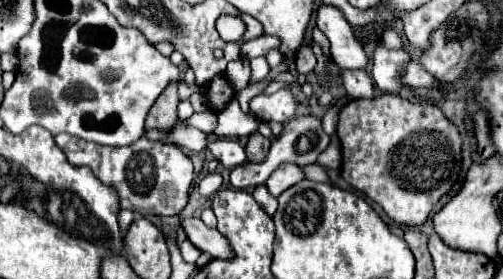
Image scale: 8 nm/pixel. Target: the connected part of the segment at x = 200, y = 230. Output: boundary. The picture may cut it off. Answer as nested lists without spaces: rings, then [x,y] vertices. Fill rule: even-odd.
[[[196,217],[184,219],[182,225],[184,225],[184,231],[186,231],[188,239],[192,241],[192,245],[196,245],[200,251],[206,251],[214,259],[224,259],[224,261],[228,261],[228,259],[234,257],[232,247],[230,247],[230,241],[218,229],[206,227]]]

